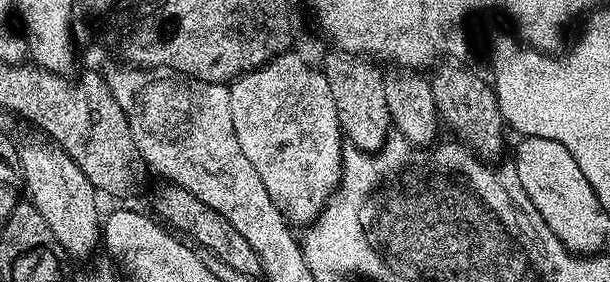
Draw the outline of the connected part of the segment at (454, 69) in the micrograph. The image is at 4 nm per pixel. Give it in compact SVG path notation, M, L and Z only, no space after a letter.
M447 58L432 69L434 72L432 75L430 73L429 84L434 95L437 115L478 157L486 162L493 162L503 150L503 130L505 131L497 96L486 79L484 81L463 64L465 63L458 59Z

